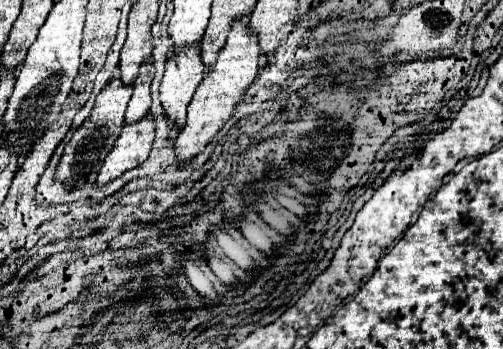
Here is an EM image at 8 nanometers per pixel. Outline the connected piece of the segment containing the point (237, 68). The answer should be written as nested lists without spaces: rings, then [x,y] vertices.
[[[246,18],[234,20],[224,48],[218,52],[218,58],[206,78],[200,82],[200,88],[194,92],[194,98],[188,106],[188,120],[184,128],[178,132],[176,138],[176,156],[182,166],[186,166],[192,156],[202,152],[202,148],[212,140],[212,136],[228,122],[234,114],[238,100],[244,96],[246,88],[258,74],[258,60],[260,60],[260,46],[258,46],[258,32],[250,28]]]

